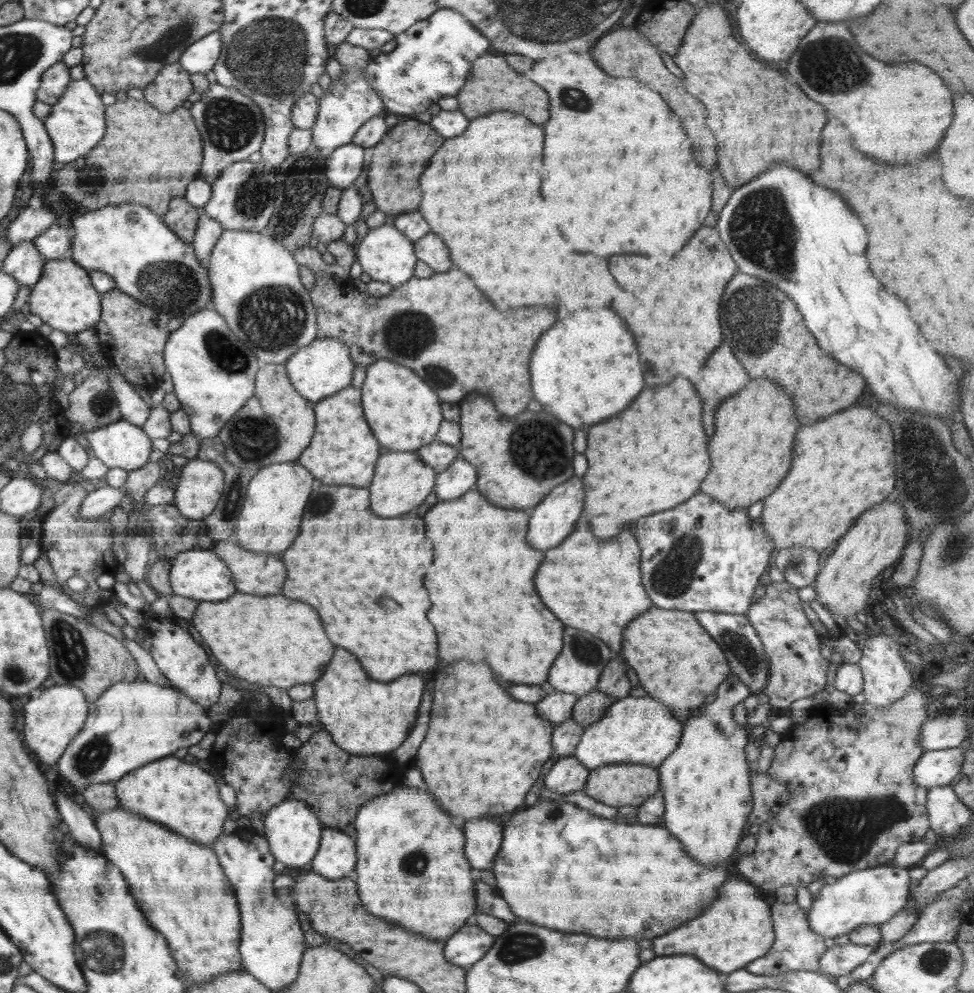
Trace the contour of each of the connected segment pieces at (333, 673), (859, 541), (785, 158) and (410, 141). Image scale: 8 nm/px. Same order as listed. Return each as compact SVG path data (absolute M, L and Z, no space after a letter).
M336 648L332 662L320 680L314 682L313 699L316 703L317 720L330 733L332 740L352 754L383 754L396 750L416 724L418 706L424 694L422 676L396 678L390 684L374 684L366 676L356 658L342 648Z
M897 499L896 502L886 500L874 506L855 522L848 534L837 542L836 548L826 560L826 565L820 570L814 583L817 595L815 599L829 612L844 616L845 619L856 617L858 612L864 612L874 580L882 570L901 558L906 542L910 541L911 529Z
M708 3L704 7L698 6L696 16L692 19L682 44L673 56L674 64L684 74L682 80L686 92L704 102L704 106L708 108L706 126L714 132L718 140L718 166L726 184L732 188L740 188L746 182L752 182L758 174L768 170L768 166L780 162L788 162L804 174L814 174L820 166L818 148L822 128L828 122L826 110L818 102L808 100L808 96L800 88L794 88L776 70L770 70L760 62L752 60L750 54L734 40L736 37L733 36L730 25L726 11L719 4Z
M409 119L398 122L384 138L374 146L370 169L367 174L368 188L373 193L373 200L377 210L384 214L393 214L395 217L417 210L420 200L419 180L430 164L430 158L442 146L444 138L438 134L431 123Z

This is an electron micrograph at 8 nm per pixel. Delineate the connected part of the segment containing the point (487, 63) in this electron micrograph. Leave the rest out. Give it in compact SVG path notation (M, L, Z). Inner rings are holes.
M486 52L472 65L470 75L460 93L455 96L458 108L468 121L482 116L507 110L530 118L534 124L544 124L550 118L549 95L536 82L530 82L527 74L516 72L503 57L503 54Z

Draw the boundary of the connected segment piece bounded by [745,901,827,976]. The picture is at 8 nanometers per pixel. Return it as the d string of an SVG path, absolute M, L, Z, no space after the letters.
M776 901L771 906L771 919L775 932L773 945L768 950L768 954L750 962L749 965L745 966L745 969L752 974L763 974L764 976L776 976L792 970L819 972L818 961L826 952L827 947L824 945L824 937L809 927L807 910L799 901L787 904Z

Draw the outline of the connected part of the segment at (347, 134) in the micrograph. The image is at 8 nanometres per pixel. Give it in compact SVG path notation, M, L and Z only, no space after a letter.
M343 68L338 80L332 80L331 88L325 91L324 97L319 100L319 112L312 130L311 145L322 152L334 151L343 144L350 143L354 134L370 118L385 115L384 101L380 99L378 91L370 87L365 79L363 68Z

